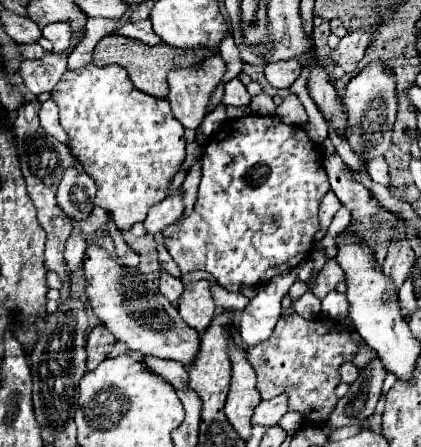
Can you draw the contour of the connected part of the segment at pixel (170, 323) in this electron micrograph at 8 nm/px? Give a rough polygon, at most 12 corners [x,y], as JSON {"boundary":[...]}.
{"boundary":[[85,251],[91,307],[133,351],[189,367],[199,333],[147,275]]}

